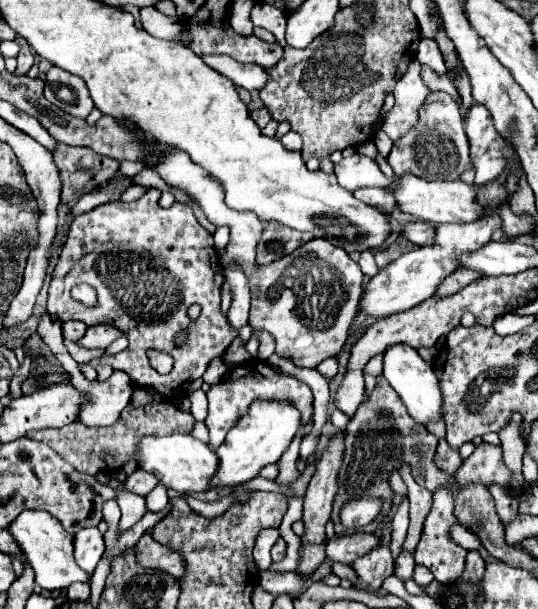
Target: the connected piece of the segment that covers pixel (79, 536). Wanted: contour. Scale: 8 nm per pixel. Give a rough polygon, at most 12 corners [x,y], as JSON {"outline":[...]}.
{"outline":[[96,527],[74,535],[74,559],[88,575],[104,553]]}

